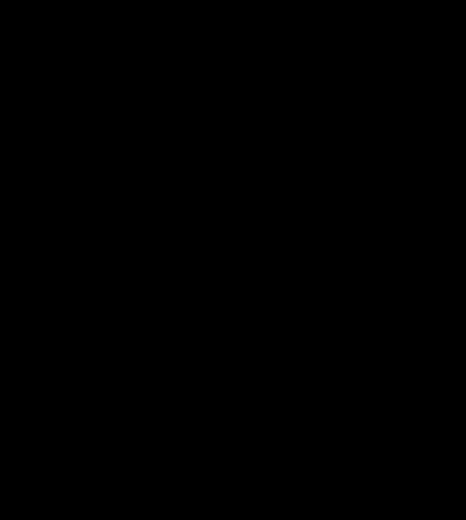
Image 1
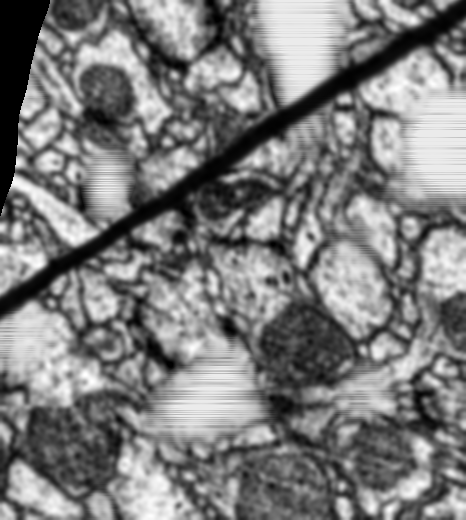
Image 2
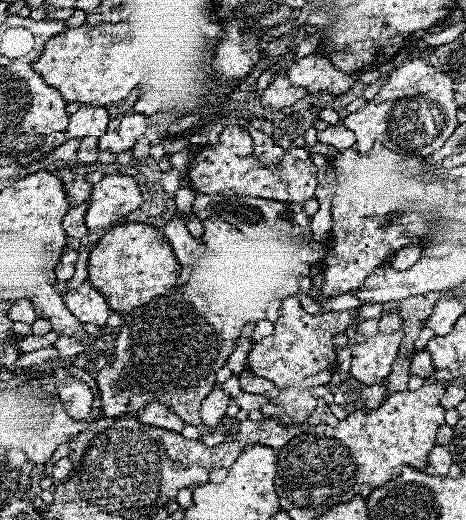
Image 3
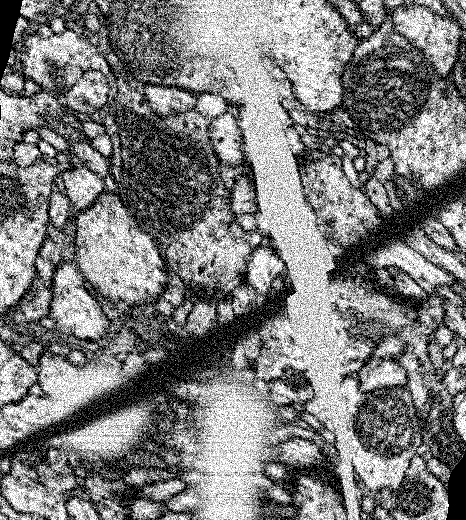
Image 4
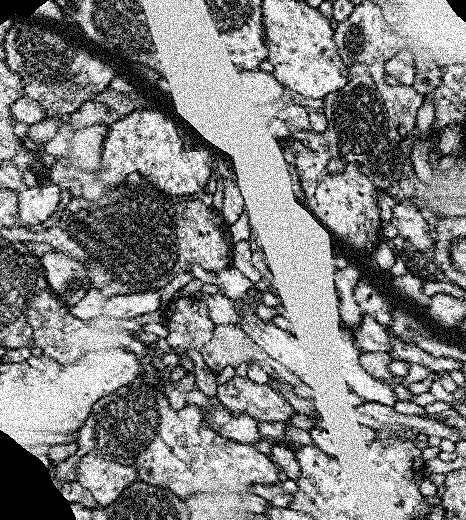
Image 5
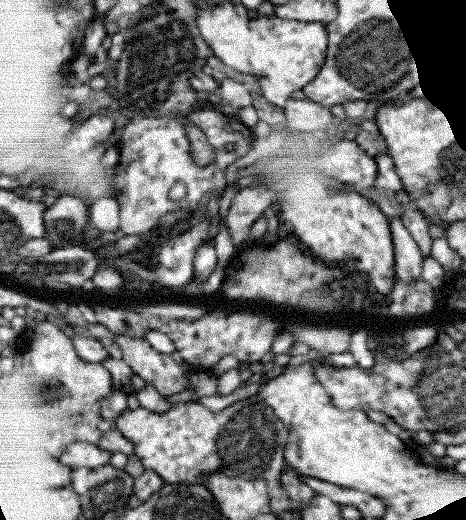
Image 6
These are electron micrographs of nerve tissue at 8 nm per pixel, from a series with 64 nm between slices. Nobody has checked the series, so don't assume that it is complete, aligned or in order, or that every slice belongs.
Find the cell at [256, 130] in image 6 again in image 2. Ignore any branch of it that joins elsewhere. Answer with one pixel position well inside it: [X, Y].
[310, 232]

